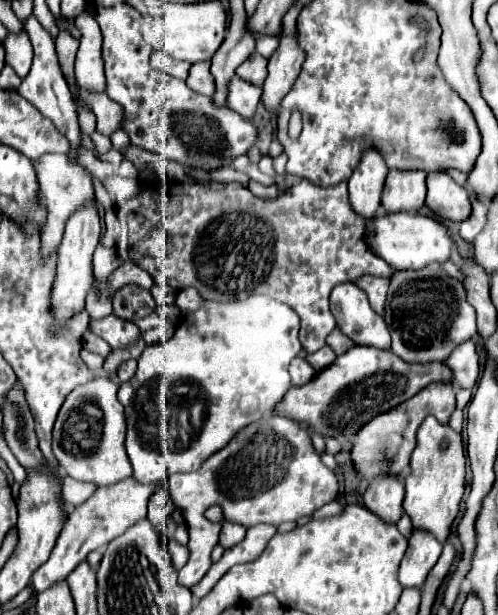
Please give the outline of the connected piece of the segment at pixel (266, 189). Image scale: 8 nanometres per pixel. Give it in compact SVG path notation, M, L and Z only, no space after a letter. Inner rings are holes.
M249 180L249 186L247 186L255 196L261 196L261 198L275 198L277 194L279 194L279 190L277 190L277 186L275 184L271 184L271 186L263 186L263 184L259 184L259 182L255 182L255 180Z

